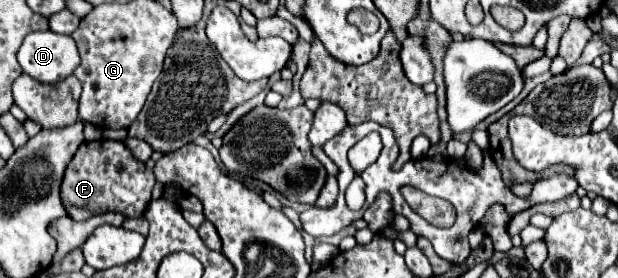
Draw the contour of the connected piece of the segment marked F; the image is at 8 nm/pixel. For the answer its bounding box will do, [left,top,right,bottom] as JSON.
[60,140,156,220]

